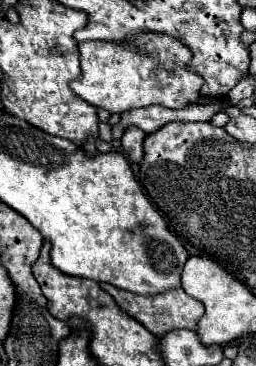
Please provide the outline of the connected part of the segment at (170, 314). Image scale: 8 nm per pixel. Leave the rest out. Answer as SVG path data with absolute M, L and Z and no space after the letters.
M103 284L103 288L115 298L115 302L119 304L121 310L125 310L127 314L131 314L133 318L137 318L137 322L141 322L147 330L151 330L155 336L163 336L171 330L177 330L177 328L189 328L189 330L195 330L197 328L197 322L199 318L203 316L203 304L191 296L187 296L181 288L173 288L173 290L167 290L167 292L161 292L161 294L153 294L153 296L137 296L133 292L127 292L127 290L121 290L121 288L115 288L111 284Z

